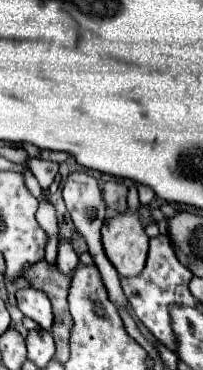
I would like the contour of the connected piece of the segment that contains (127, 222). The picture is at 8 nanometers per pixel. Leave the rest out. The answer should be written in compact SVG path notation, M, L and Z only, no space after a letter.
M136 185L128 187L128 211L112 217L102 227L104 253L118 271L120 277L140 275L148 253L148 235L138 219L136 209L140 207Z

